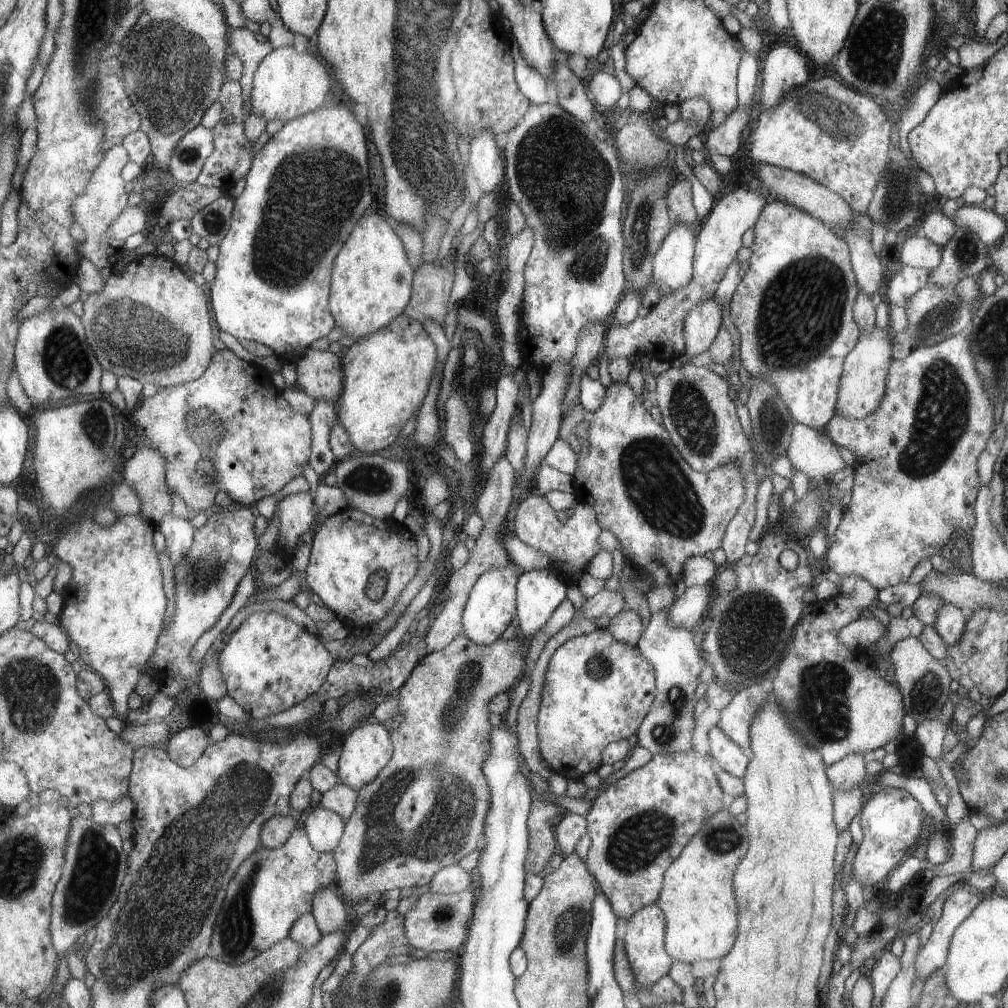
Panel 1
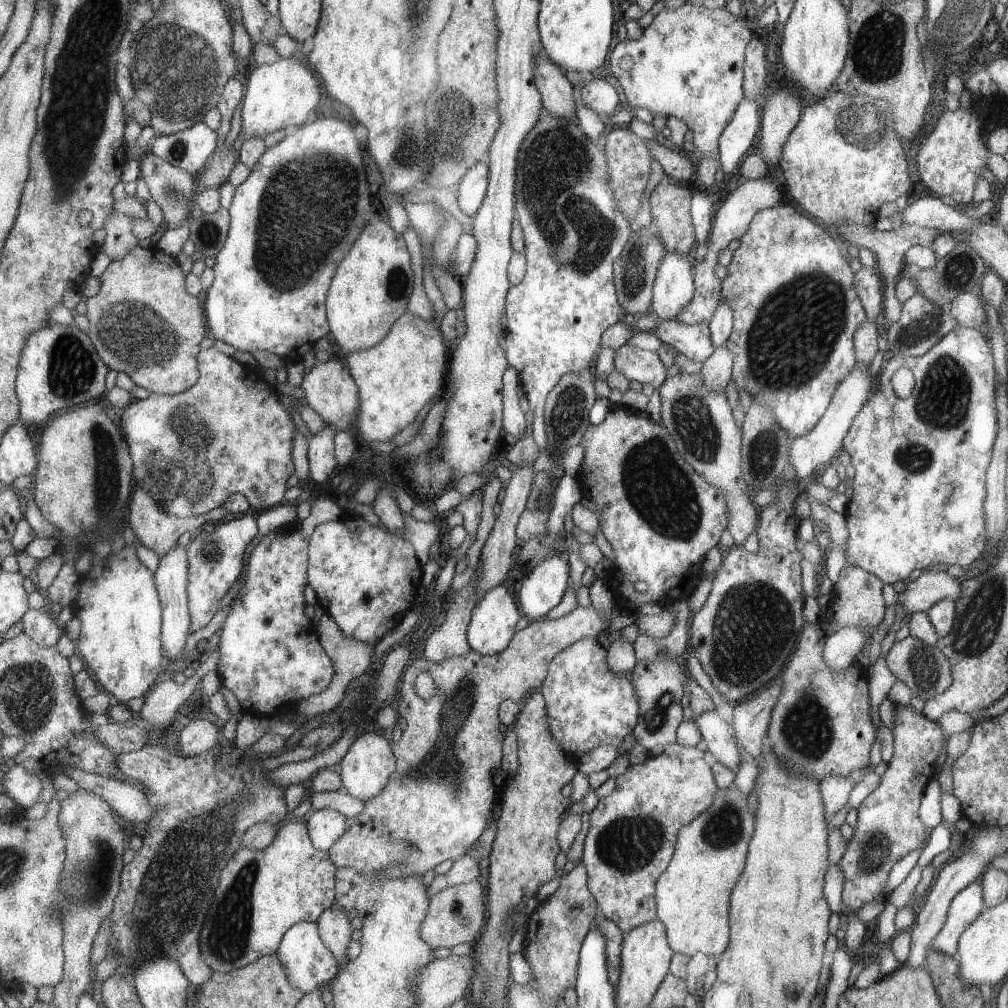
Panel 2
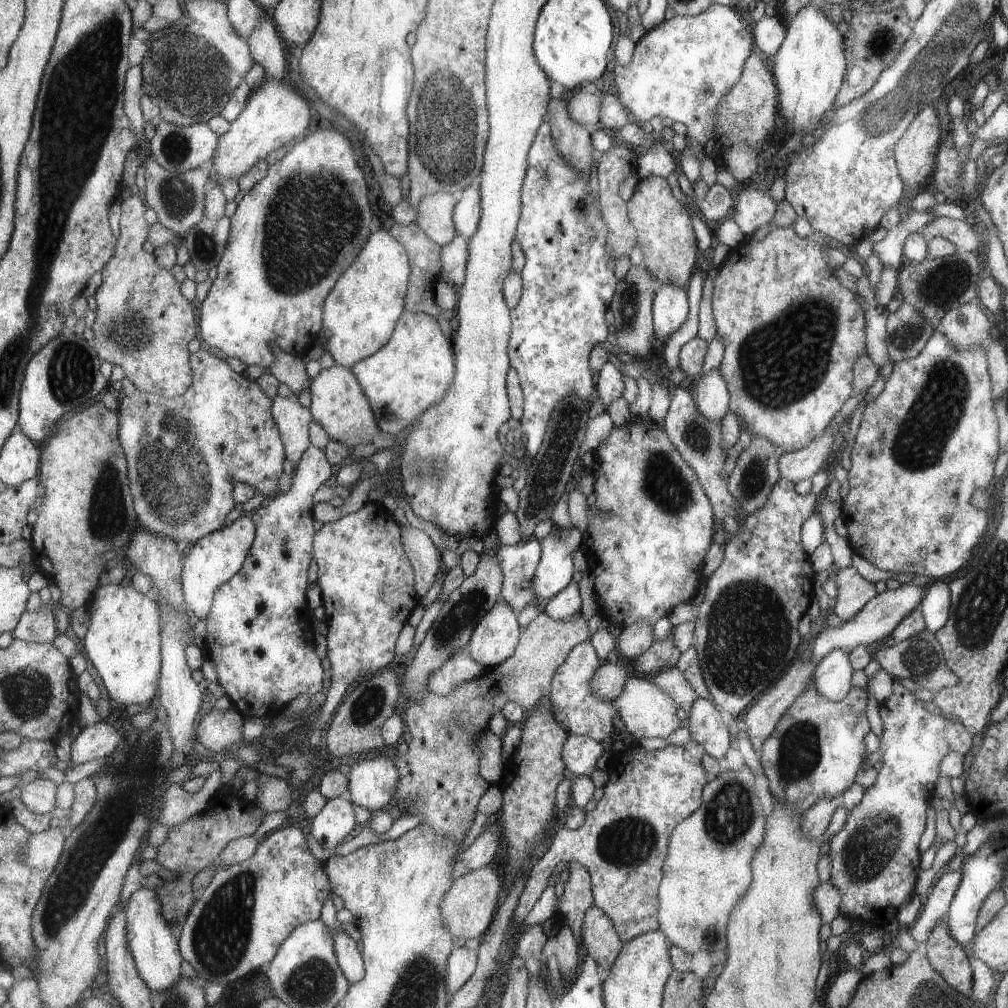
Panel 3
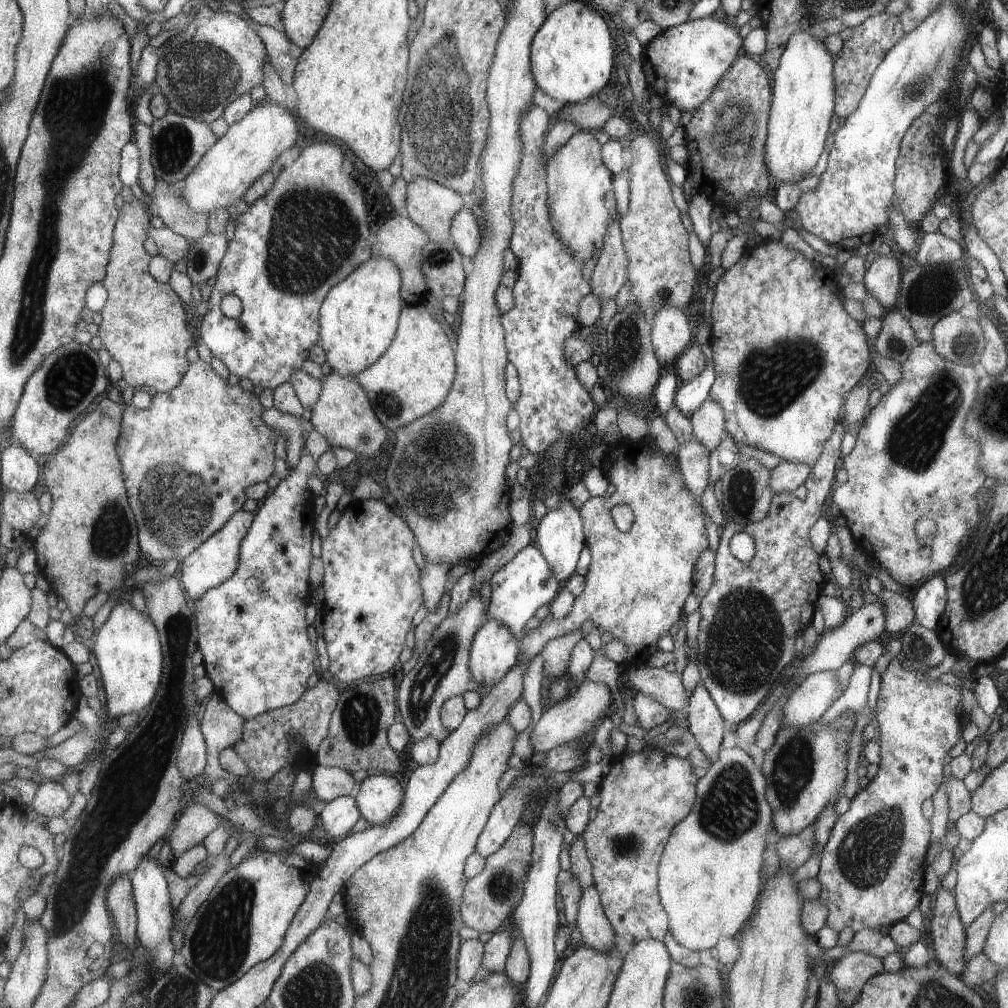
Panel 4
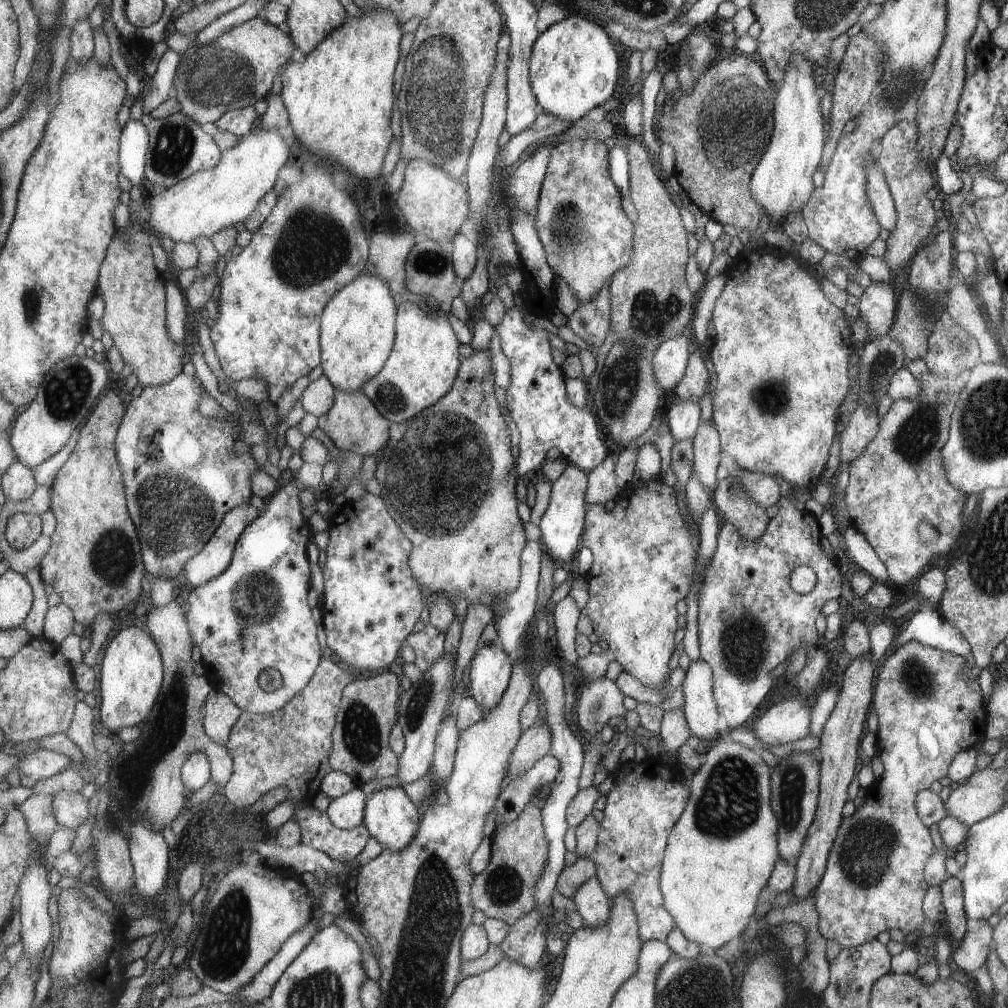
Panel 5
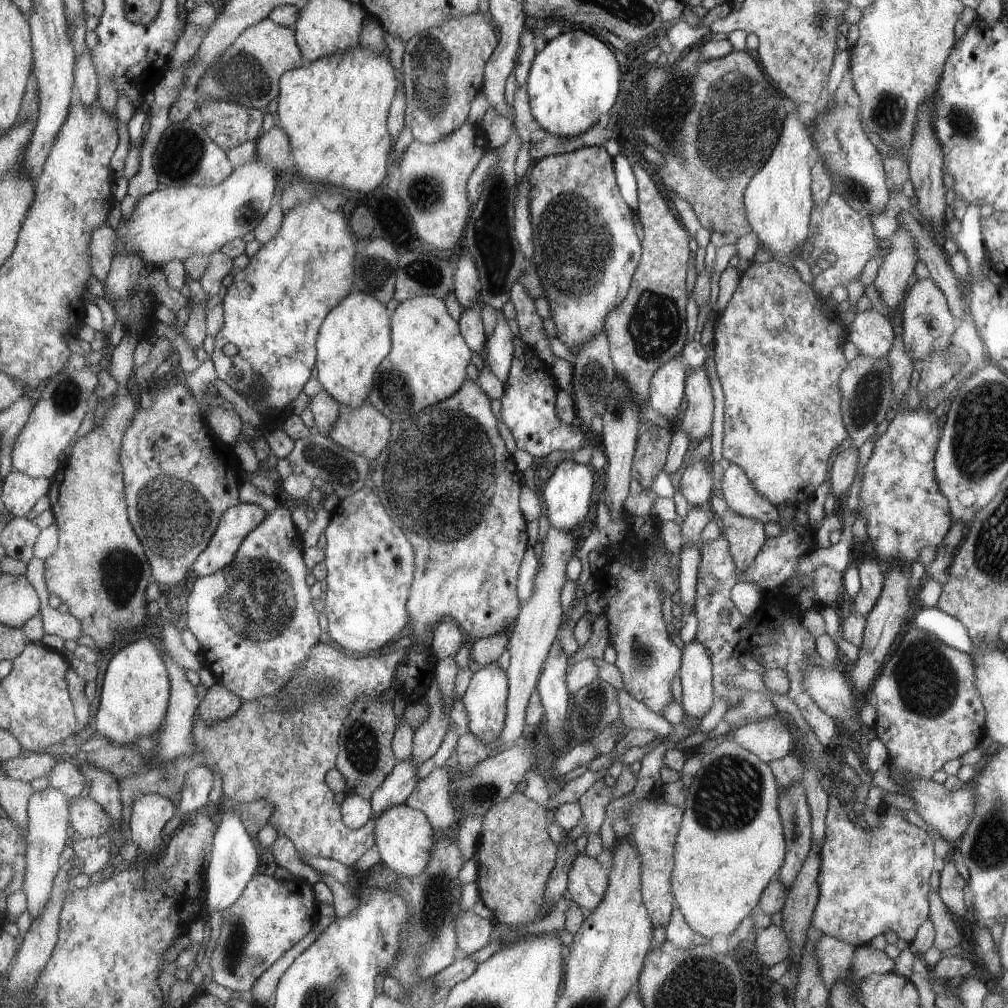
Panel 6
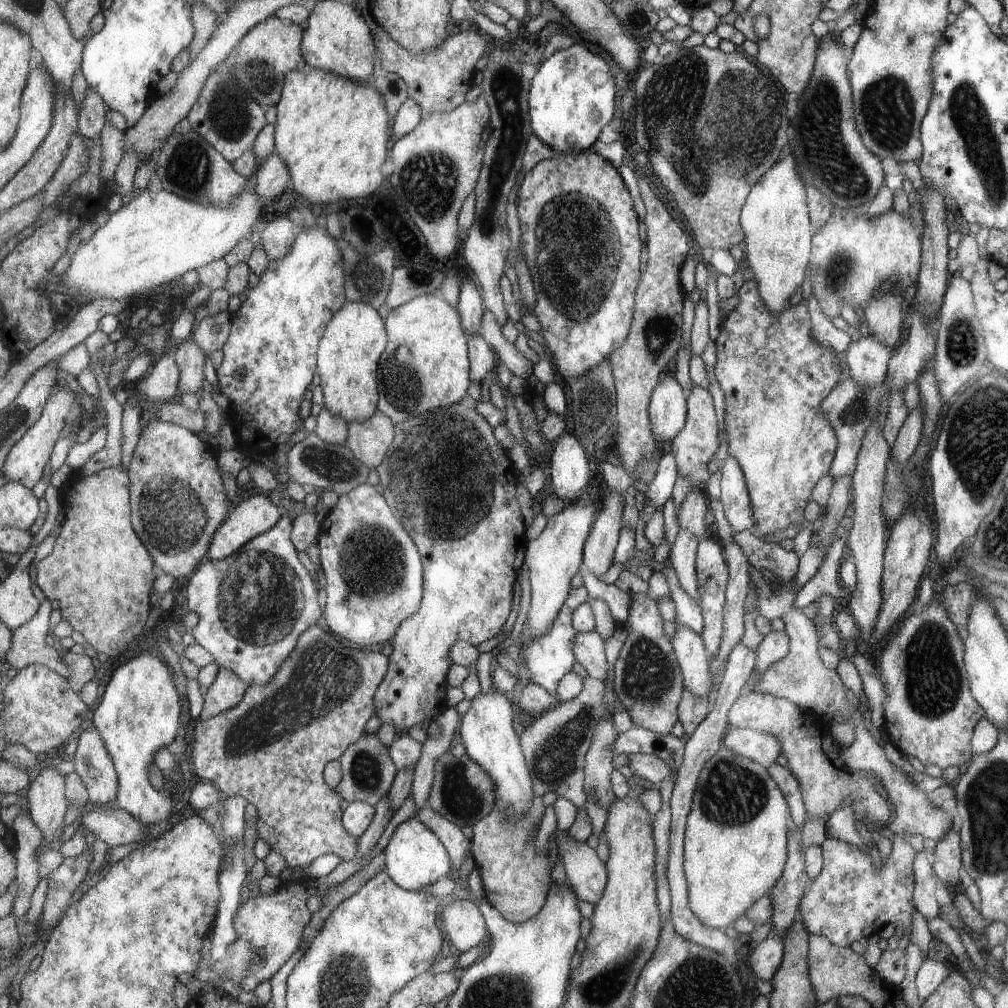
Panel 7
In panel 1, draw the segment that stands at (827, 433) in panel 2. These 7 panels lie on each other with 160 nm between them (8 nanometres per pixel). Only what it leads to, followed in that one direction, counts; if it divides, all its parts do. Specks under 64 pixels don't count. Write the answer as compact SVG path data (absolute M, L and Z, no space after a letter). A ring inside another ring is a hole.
M875 325L866 333L860 332L856 345L846 354L842 365L842 376L838 382L838 396L834 414L846 419L860 419L878 408L886 388L887 369L890 368L891 330L878 330Z

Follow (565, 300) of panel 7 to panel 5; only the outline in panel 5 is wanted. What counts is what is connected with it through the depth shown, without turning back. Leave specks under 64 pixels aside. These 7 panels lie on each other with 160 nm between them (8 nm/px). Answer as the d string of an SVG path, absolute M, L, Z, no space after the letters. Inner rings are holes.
M587 139L569 140L558 143L551 154L549 170L547 172L537 212L537 228L547 258L557 272L559 278L564 279L570 290L580 300L580 305L589 302L605 280L631 262L631 222L621 210L619 192L610 179L607 160L608 148L602 141Z

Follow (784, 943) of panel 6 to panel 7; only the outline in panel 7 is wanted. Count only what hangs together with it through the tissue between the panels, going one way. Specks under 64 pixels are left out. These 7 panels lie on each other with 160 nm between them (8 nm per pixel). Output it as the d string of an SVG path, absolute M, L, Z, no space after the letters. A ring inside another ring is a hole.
M772 928L765 940L756 943L750 957L751 970L756 979L771 981L783 958L782 937Z

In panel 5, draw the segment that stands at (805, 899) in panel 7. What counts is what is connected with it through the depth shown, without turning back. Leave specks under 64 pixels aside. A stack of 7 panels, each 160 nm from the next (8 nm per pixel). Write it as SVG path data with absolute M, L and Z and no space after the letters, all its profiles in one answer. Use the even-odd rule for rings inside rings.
M915 640L893 649L893 654L889 654L879 668L871 702L878 720L876 753L883 763L883 774L866 788L865 800L858 810L843 818L826 858L826 869L812 891L818 915L817 930L823 939L849 948L876 939L880 932L901 930L908 935L923 925L921 900L928 888L923 880L923 866L933 854L933 842L929 830L915 814L915 798L917 792L929 789L932 782L947 776L953 756L981 740L983 726L986 726L979 686L976 680L963 680L961 674L965 672L967 660L961 656Z

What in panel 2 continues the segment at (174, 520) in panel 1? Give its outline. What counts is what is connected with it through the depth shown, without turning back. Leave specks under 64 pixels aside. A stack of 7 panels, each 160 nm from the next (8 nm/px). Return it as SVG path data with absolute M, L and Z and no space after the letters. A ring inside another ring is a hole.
M179 546L174 551L159 560L159 567L155 573L155 582L163 603L162 648L164 656L170 661L183 656L187 638L191 634L191 613L188 603L188 580L190 558L188 547Z

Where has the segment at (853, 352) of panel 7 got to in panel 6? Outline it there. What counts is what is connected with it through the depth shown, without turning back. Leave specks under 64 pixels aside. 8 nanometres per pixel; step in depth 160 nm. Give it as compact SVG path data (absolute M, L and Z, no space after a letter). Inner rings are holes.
M872 308L859 311L847 326L847 340L852 342L863 356L881 358L891 350L893 331L887 320Z

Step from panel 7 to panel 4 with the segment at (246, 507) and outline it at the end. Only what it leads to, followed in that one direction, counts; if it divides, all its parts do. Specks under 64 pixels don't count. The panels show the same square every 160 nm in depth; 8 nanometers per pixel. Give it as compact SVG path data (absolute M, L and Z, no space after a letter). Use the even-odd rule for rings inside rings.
M239 510L231 516L231 520L212 538L209 538L198 550L186 557L178 569L179 578L184 590L195 602L203 598L209 590L224 584L237 572L241 562L241 546L255 521L255 514L247 510Z

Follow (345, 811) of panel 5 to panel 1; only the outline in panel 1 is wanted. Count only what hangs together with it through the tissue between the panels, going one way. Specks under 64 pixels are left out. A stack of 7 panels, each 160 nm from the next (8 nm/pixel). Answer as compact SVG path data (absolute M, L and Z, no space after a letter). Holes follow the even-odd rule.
M317 805L309 811L304 827L319 852L333 853L342 840L346 820L336 812Z

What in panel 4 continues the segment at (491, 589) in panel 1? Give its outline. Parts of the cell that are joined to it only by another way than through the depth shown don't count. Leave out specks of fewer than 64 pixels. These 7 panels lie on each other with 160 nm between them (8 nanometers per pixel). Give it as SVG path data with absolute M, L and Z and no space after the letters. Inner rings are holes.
M489 618L479 628L470 655L470 668L479 687L492 688L499 684L499 680L517 665L519 652L520 641L513 630L507 624Z

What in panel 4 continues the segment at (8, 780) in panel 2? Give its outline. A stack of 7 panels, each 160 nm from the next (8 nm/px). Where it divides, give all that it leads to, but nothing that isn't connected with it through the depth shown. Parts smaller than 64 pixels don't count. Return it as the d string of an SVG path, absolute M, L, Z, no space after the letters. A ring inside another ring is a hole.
M54 779L42 780L30 801L38 814L49 820L63 816L73 804L73 796L65 790L65 786L61 783L60 780L55 781Z

